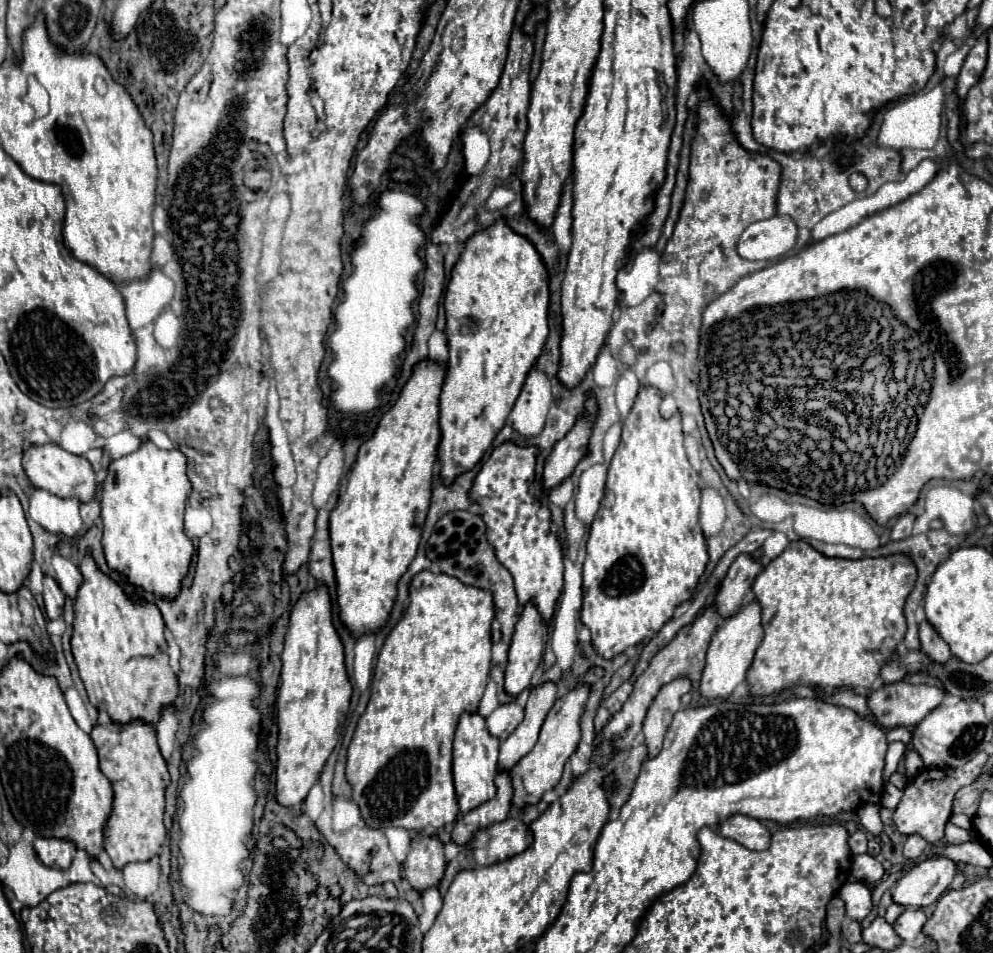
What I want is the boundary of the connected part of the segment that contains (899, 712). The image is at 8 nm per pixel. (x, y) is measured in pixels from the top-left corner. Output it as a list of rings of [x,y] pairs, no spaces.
[[[893,683],[873,691],[867,703],[881,727],[915,727],[943,703],[943,697],[945,693],[937,685]]]

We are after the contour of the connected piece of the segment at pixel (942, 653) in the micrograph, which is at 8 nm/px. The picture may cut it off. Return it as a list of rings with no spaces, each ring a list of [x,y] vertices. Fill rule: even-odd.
[[[923,621],[919,625],[919,639],[921,639],[921,649],[937,663],[945,663],[947,659],[951,659],[951,649],[947,647],[947,643],[939,637],[939,633],[931,627],[929,621]]]

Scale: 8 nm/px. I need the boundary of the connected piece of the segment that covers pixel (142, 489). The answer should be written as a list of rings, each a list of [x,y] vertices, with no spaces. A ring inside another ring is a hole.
[[[145,439],[137,451],[111,461],[107,479],[103,481],[101,497],[103,549],[109,567],[119,571],[127,581],[143,587],[145,591],[173,599],[179,593],[181,579],[185,577],[193,557],[193,543],[183,531],[183,513],[189,493],[191,481],[187,477],[187,457],[179,449],[165,451]]]

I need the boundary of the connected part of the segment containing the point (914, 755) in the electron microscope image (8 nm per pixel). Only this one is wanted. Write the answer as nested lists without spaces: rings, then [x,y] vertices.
[[[906,749],[905,754],[907,756],[905,761],[905,776],[908,779],[912,779],[913,777],[916,777],[920,771],[923,770],[924,765],[917,752],[912,752],[909,749]]]

